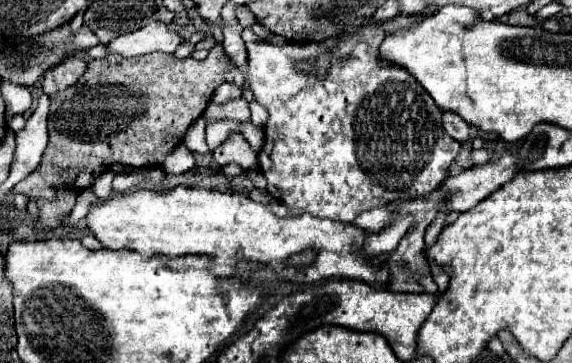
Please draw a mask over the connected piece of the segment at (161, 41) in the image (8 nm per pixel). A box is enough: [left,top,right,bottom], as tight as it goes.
[105,24,185,58]

